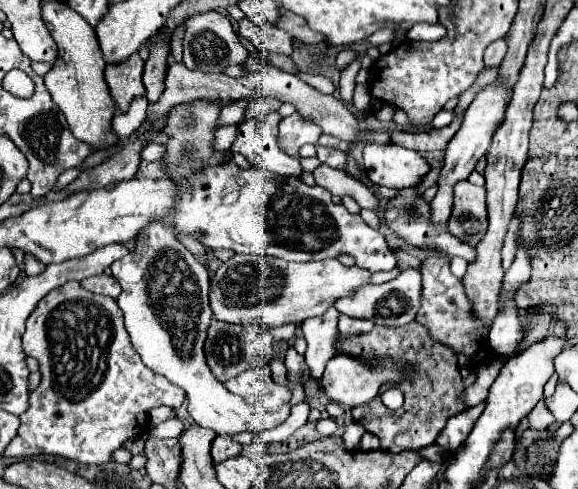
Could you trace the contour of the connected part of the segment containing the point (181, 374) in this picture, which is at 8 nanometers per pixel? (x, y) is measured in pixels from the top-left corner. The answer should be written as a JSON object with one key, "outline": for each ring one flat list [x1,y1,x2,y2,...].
{"outline":[[167,215,163,221,147,225,137,237,135,251,111,265,113,277,123,289,117,303,123,309,131,343,149,369,167,377,187,393,189,415,197,425,213,429,215,433,259,431,253,407,239,395,229,393,205,361,203,343,213,317,207,295,209,275,179,241,171,217,173,215]]}

